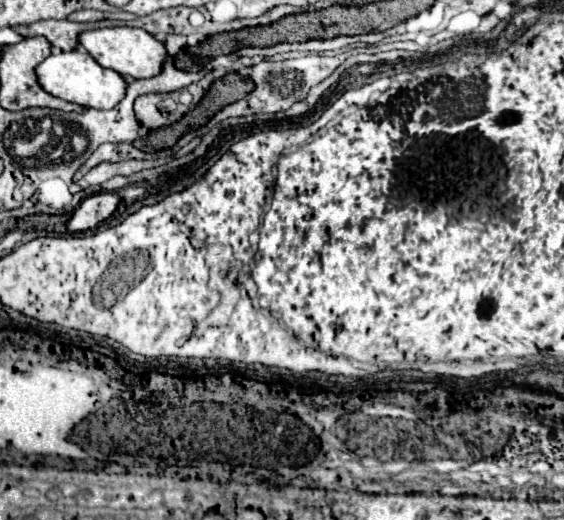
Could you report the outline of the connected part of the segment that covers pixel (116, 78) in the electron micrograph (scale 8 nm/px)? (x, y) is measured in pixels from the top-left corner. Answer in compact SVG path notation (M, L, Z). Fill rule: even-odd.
M84 48L52 54L36 68L36 76L38 76L40 86L48 94L74 102L74 104L80 104L84 108L112 110L114 106L118 106L118 102L126 94L126 80L118 72L102 68L88 52L84 52Z

